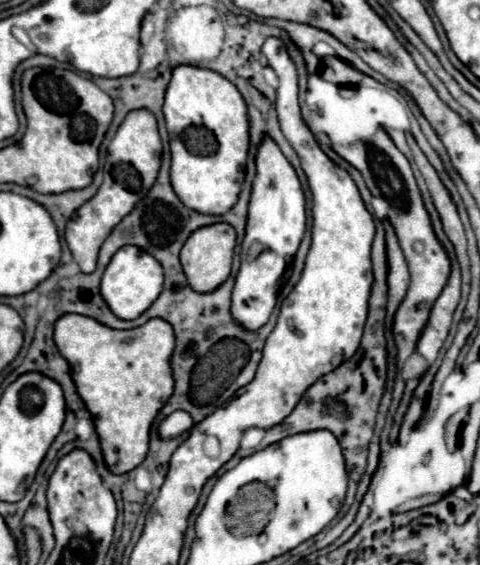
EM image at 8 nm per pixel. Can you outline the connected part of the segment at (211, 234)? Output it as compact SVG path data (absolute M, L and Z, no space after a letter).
M221 222L203 226L189 236L181 250L181 264L183 272L189 280L189 286L195 292L213 292L217 286L221 286L229 274L231 274L231 260L233 260L233 248L235 248L235 228Z

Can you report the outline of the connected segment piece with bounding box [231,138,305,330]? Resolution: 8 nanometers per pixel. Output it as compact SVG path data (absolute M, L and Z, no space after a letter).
M271 138L261 142L255 164L257 176L251 190L241 268L231 296L231 316L249 330L257 330L269 320L277 302L277 282L293 262L305 234L305 196L299 178Z

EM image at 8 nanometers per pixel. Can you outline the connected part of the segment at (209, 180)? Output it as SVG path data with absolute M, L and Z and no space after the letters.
M177 66L165 94L163 114L173 152L171 184L179 200L201 214L229 212L241 192L249 152L249 116L241 92L213 70Z

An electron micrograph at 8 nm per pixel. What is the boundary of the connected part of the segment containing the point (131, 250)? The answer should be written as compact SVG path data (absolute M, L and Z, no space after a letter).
M125 246L115 252L107 264L101 278L101 296L111 308L111 312L121 320L135 320L141 316L163 290L163 270L161 264L137 246Z

